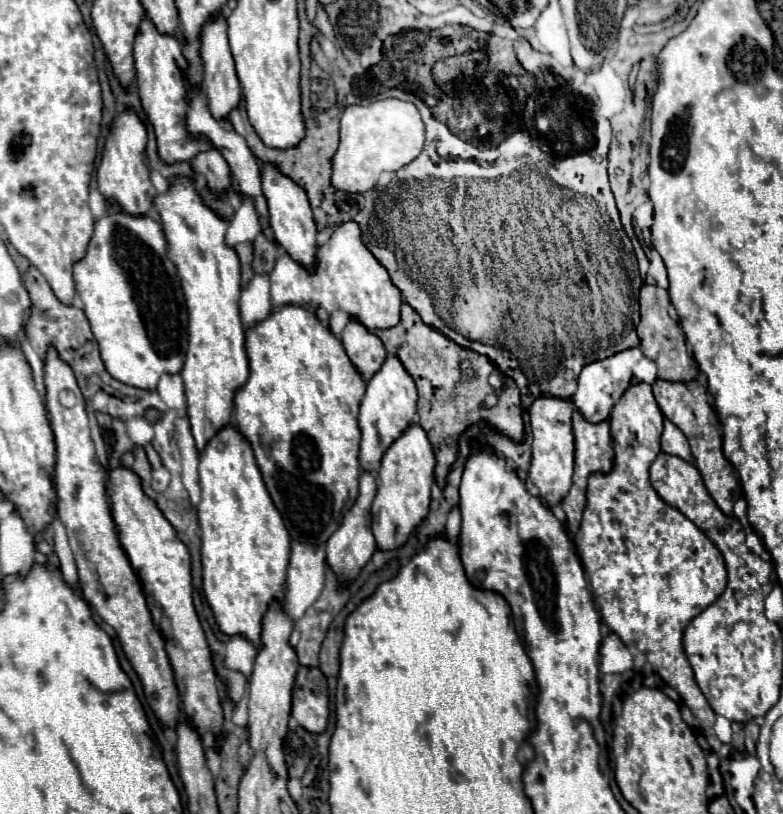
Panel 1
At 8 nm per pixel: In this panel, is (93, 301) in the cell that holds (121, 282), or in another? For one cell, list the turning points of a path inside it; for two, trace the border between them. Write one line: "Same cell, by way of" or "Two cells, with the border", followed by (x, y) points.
Same cell, by way of (94, 296)

